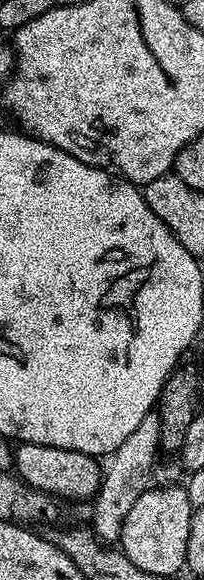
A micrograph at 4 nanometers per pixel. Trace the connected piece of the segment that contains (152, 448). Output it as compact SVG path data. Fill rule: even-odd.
M151 413L139 421L139 429L119 445L113 454L108 456L107 466L104 468L101 477L101 488L95 496L97 508L93 511L93 523L91 529L93 533L106 545L113 545L120 540L123 521L127 521L127 513L131 513L131 505L140 495L149 490L153 475L153 462L159 456L159 436L161 434L161 416Z

